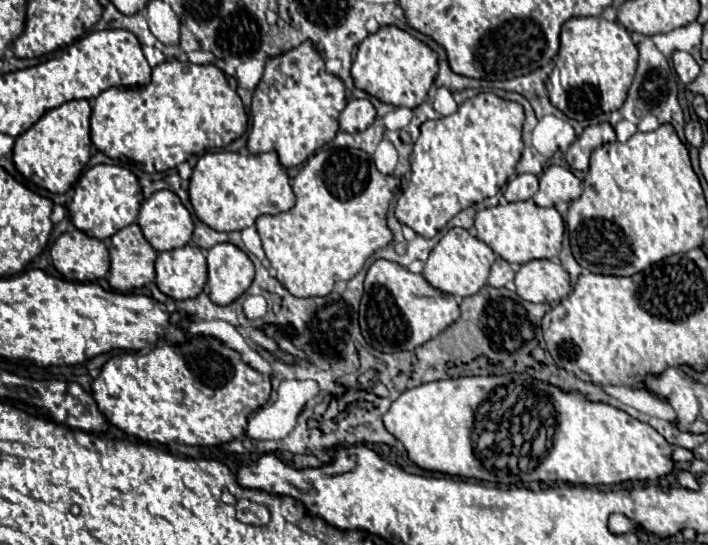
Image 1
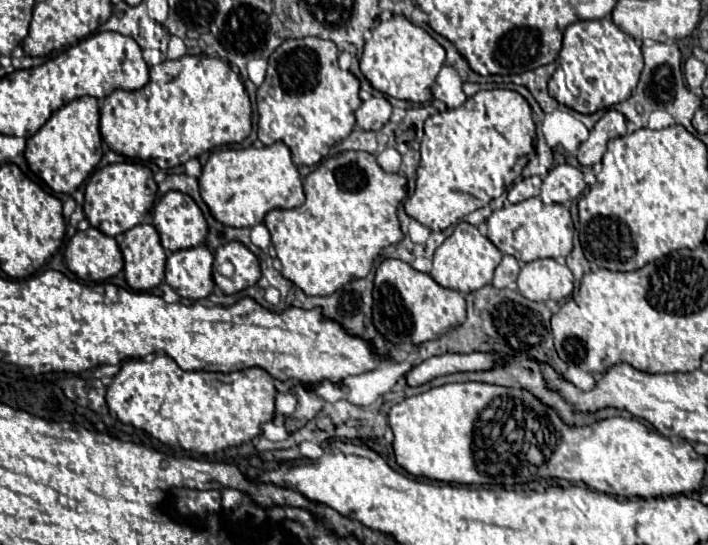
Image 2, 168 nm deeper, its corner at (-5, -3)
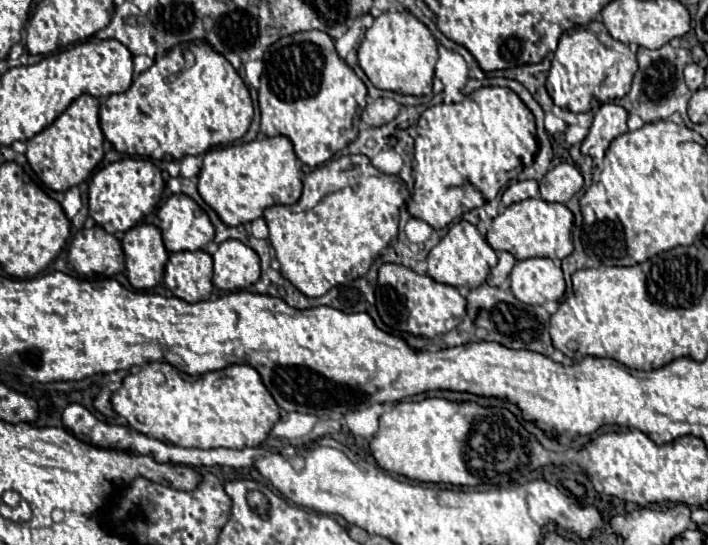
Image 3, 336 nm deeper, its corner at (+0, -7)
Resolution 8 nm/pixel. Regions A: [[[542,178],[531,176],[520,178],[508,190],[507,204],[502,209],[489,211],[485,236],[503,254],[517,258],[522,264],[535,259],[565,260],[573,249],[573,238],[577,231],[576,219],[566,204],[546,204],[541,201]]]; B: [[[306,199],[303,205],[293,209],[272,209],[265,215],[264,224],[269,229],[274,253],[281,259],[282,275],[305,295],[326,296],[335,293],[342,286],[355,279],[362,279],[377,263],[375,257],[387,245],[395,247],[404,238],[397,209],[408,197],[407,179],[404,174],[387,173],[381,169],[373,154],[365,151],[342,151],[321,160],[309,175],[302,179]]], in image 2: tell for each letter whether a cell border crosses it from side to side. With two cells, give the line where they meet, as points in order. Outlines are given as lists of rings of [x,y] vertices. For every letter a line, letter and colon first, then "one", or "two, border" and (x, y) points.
A: two, border (539, 197), (532, 196), (518, 202), (507, 203)
B: one

